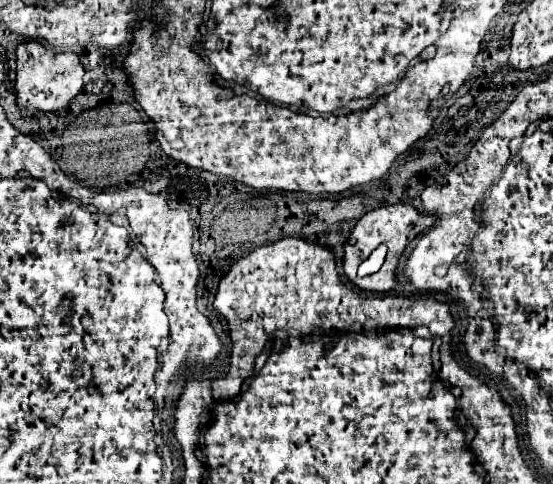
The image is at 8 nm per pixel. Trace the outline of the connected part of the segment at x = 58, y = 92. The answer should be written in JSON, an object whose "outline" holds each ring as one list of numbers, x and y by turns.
{"outline":[[23,42,17,46,17,104,21,108,39,108,45,112,65,108,83,88,83,66,75,53,55,53,39,42]]}

